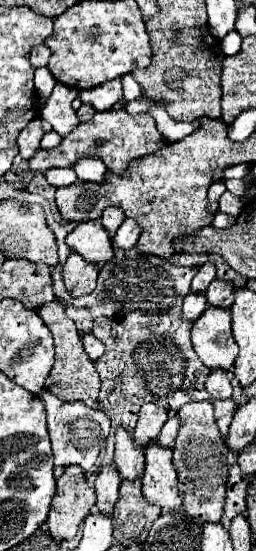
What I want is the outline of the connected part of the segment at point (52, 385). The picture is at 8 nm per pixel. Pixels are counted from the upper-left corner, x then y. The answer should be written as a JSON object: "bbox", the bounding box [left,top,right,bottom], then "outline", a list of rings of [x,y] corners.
{"bbox":[37,301,99,407],"outline":[[[59,301],[47,303],[39,307],[37,315],[45,321],[45,325],[51,329],[55,339],[55,365],[51,369],[51,375],[47,377],[45,389],[55,393],[59,399],[67,401],[85,401],[89,407],[95,407],[97,395],[99,395],[99,373],[95,371],[93,361],[87,357],[81,345],[81,337],[75,329],[75,323],[65,315],[65,307]]]}

